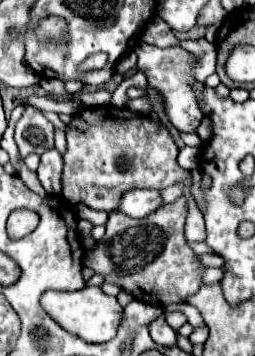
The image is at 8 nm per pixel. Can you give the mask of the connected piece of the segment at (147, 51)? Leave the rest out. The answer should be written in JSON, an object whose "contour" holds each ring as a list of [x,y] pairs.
{"contour":[[[137,45],[135,53],[139,57],[137,67],[147,73],[149,85],[155,87],[163,95],[169,121],[183,133],[197,133],[197,127],[203,119],[203,113],[201,113],[201,109],[195,101],[195,95],[191,91],[191,83],[195,81],[191,75],[191,65],[195,59],[179,45],[173,45],[167,49],[159,49],[159,47],[151,47],[151,45]]]}

